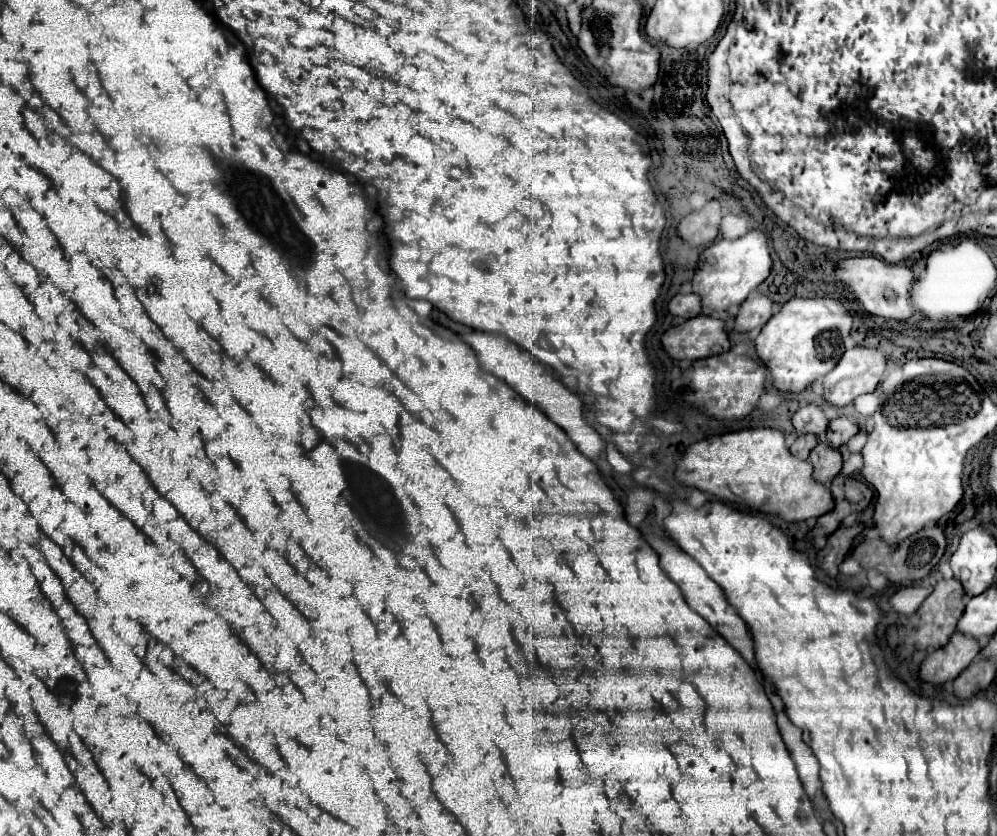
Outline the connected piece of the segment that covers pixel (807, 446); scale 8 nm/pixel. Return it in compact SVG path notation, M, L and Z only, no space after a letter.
M803 434L803 436L799 436L795 442L793 442L793 446L791 446L791 452L797 456L797 458L809 458L809 452L811 452L811 448L815 446L819 442L819 438L817 436L813 436L813 434Z

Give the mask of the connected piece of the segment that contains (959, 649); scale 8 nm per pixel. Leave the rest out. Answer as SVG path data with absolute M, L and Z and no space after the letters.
M955 632L947 646L935 650L923 660L921 678L931 684L949 682L957 678L961 670L965 670L973 662L973 658L977 658L979 652L981 652L979 640L975 640L969 634Z

